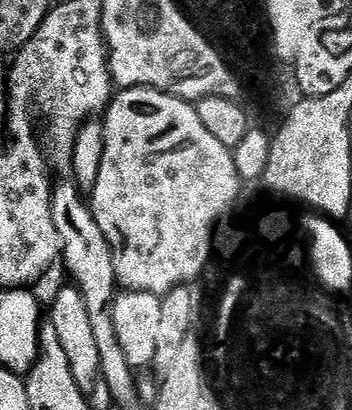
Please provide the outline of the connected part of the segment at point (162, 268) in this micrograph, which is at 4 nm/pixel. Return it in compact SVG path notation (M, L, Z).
M120 89L109 101L102 120L104 122L102 167L98 171L96 185L90 191L90 204L94 219L98 223L98 227L102 227L102 231L112 248L116 280L125 290L159 295L168 294L172 289L183 286L185 283L191 283L190 281L194 280L200 272L199 277L209 268L214 244L212 236L216 233L216 224L219 223L220 216L235 203L236 196L240 193L240 186L242 186L239 171L236 169L233 150L226 148L222 143L218 143L218 139L214 139L214 135L210 135L210 131L206 131L202 119L198 119L198 111L193 102L183 101L174 95L166 95L157 89Z

